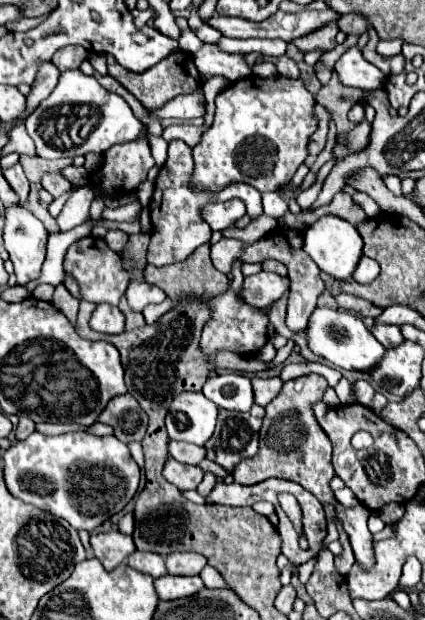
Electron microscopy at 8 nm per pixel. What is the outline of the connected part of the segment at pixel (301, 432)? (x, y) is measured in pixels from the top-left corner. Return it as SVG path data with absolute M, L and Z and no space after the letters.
M308 374L308 376L300 376L300 378L284 382L280 394L266 406L266 416L260 428L260 454L256 454L256 458L244 458L244 462L238 462L232 476L234 476L234 482L244 484L244 486L262 482L266 478L292 480L292 482L298 482L308 492L312 492L324 506L332 504L334 522L340 534L338 540L344 548L342 554L334 558L334 562L336 562L336 570L342 576L346 576L348 570L354 566L354 554L348 542L348 534L344 532L342 522L336 514L338 500L334 498L334 492L330 488L330 480L336 476L332 468L332 444L330 444L330 438L320 428L320 424L316 422L316 416L312 410L312 406L322 400L326 386L328 382L320 374Z

